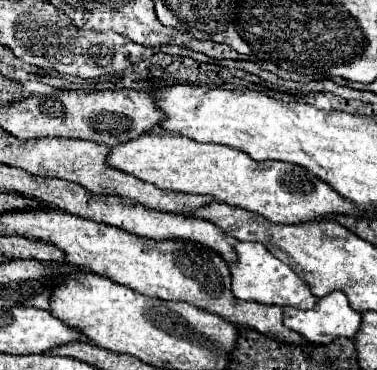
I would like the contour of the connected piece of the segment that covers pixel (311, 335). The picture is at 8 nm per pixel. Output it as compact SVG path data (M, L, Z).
M332 291L330 295L322 297L314 309L308 309L308 311L302 311L302 309L296 309L296 307L284 307L284 325L304 337L308 337L308 341L312 343L320 343L320 345L326 345L326 343L332 343L334 339L338 337L346 337L346 339L354 339L358 329L360 329L360 313L356 313L346 295L342 291Z

